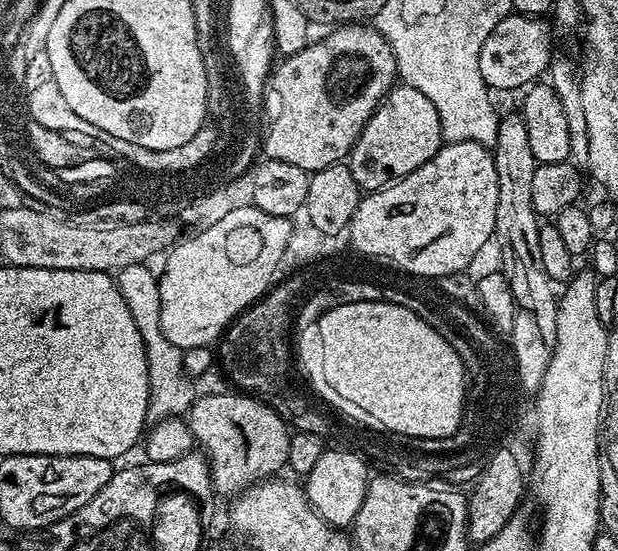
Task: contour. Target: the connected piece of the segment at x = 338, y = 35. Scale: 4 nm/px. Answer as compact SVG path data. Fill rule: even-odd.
M342 24L326 33L321 41L313 40L305 49L283 58L281 65L275 66L270 88L280 96L280 110L272 122L267 122L262 137L262 153L267 160L294 163L294 167L302 167L309 175L322 167L339 165L351 154L365 123L398 81L394 51L371 24Z

